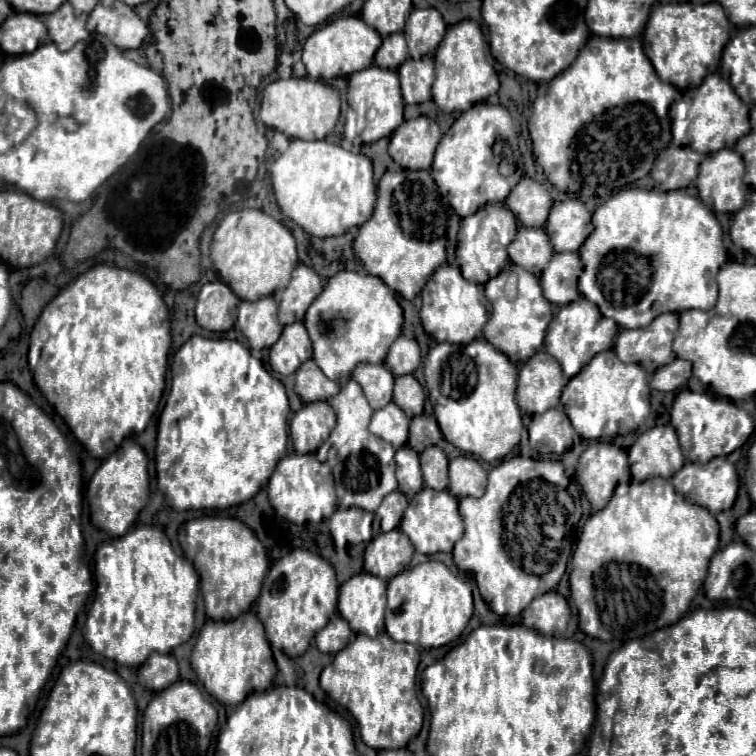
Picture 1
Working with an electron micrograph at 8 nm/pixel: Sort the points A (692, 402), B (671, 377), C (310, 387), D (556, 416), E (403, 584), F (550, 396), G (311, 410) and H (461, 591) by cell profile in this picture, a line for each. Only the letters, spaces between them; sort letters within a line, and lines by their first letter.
A
B
C
D
E H
F
G

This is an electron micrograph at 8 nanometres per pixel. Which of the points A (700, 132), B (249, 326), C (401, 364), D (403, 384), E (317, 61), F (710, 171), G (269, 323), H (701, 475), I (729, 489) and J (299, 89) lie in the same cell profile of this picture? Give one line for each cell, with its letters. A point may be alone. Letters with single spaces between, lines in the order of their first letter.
A
B G
C
D
E
F
H I
J

